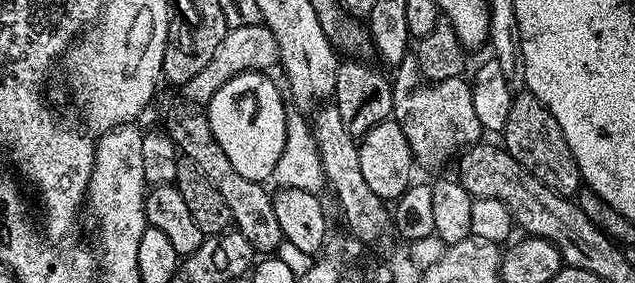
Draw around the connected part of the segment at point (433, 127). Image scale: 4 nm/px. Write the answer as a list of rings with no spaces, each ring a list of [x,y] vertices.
[[[408,56],[393,71],[392,85],[392,118],[404,128],[419,167],[438,170],[483,137],[484,129],[472,104],[471,83],[465,77],[430,82],[420,72],[417,57]]]

